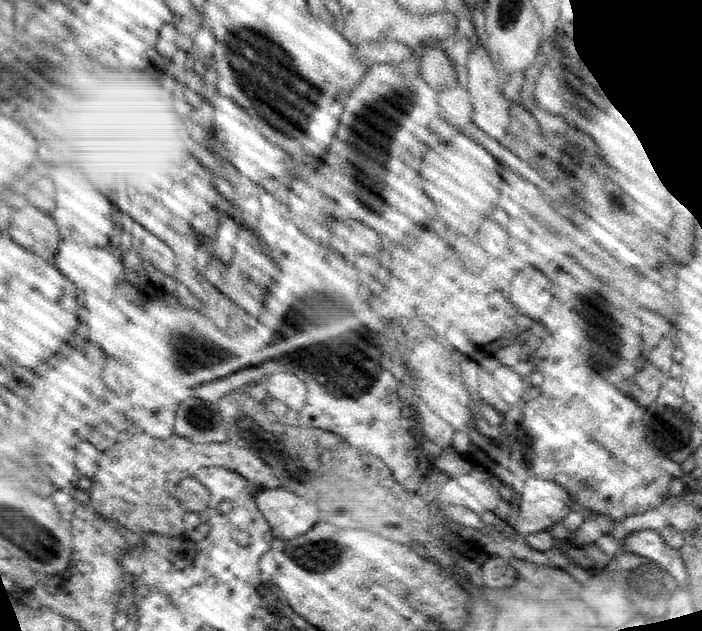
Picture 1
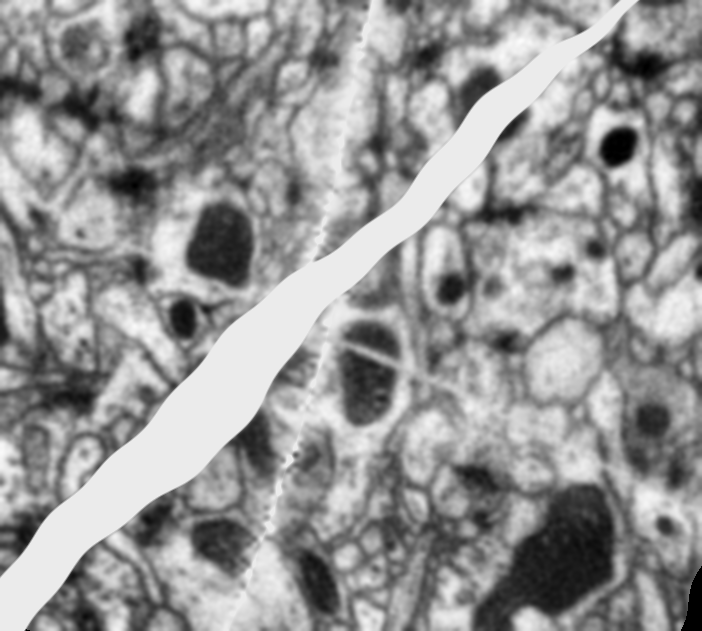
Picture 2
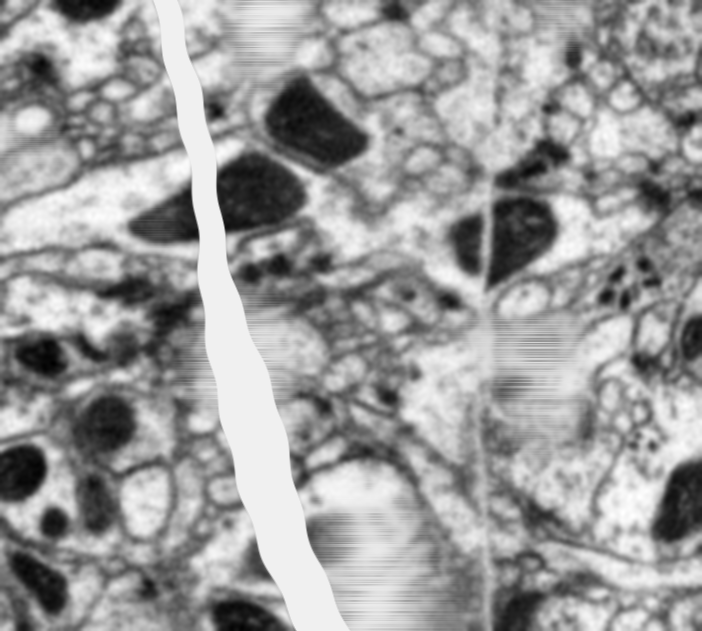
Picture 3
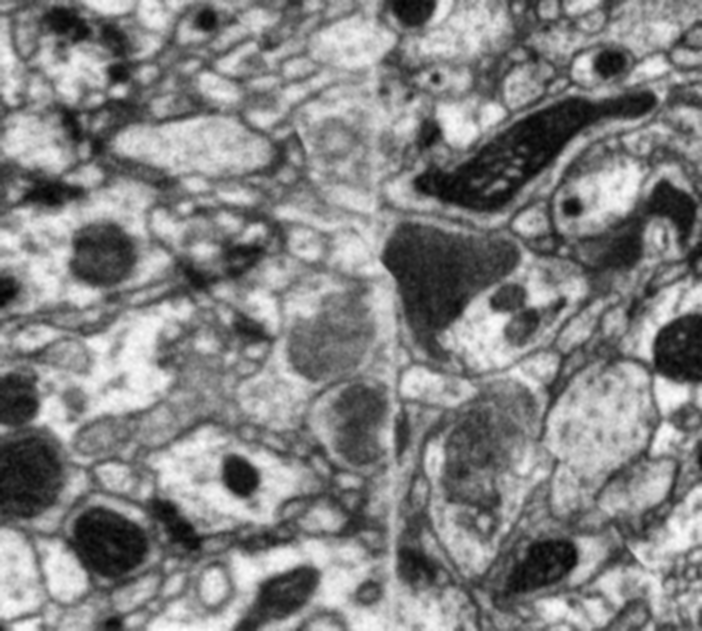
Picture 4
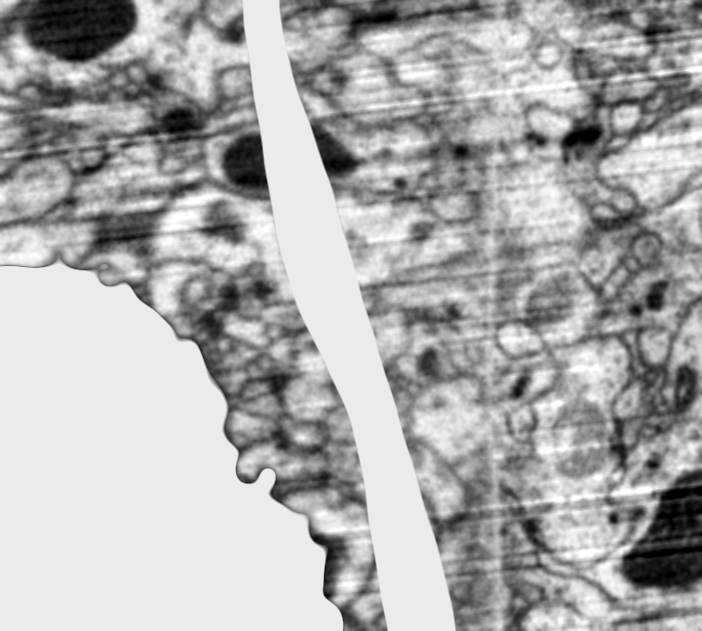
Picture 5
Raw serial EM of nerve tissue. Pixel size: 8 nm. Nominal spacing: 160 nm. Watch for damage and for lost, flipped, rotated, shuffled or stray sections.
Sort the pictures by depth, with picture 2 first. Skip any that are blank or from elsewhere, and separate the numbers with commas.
2, 1, 3, 5, 4

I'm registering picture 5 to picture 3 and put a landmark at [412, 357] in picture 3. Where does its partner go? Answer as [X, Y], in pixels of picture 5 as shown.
[425, 382]

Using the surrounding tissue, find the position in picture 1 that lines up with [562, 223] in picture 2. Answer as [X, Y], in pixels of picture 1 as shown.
[376, 104]

